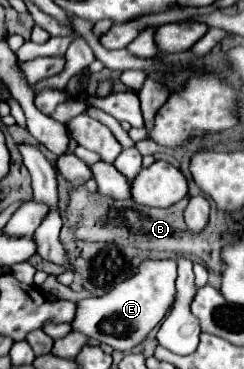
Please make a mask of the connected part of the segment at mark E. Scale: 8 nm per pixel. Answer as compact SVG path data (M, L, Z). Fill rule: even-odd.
M144 260L140 262L134 276L116 284L110 292L100 298L86 298L78 302L78 312L72 322L74 330L88 334L88 338L110 344L114 350L132 350L138 346L154 326L170 312L176 298L176 262L166 260Z

